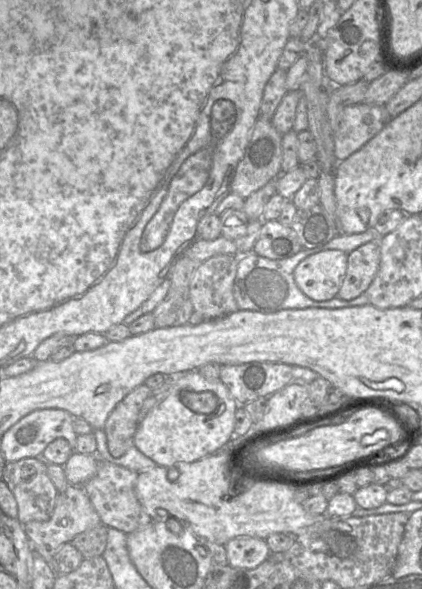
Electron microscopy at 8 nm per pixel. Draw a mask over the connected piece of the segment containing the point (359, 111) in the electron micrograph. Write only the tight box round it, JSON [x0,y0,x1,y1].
[334,103,391,161]

